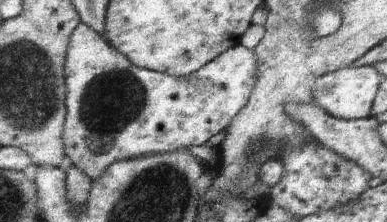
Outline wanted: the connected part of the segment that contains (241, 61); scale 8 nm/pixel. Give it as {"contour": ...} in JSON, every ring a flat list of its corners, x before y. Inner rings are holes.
{"contour":[[81,23,77,25,77,28,71,35,67,57,65,57,65,85,67,85,67,95,65,95,66,117,61,139,64,143,66,158,77,169,85,171,85,175,89,175,89,179,93,180,101,177,111,163,121,161,121,159,137,159,137,157,145,157,145,155,160,155,169,153,169,151,175,151,175,149,204,145,220,131,227,130,227,127,233,122,237,113,245,107,247,101,249,101,249,97,251,97,255,79,257,79,257,55,255,55,253,50,246,49,242,44,227,49,227,51,221,53,219,57,207,63,196,73,191,73,187,77,178,77,136,67,125,55,121,55,117,49,114,49,104,36,97,33,95,29,91,29,91,27,87,27,87,25]]}

